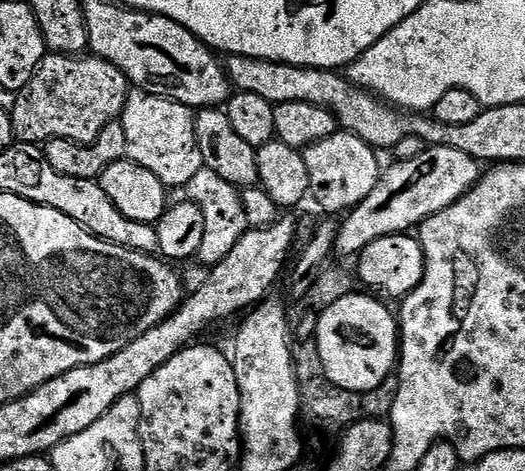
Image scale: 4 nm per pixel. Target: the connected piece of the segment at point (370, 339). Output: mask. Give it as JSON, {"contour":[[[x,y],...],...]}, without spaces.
{"contour":[[[355,294],[340,298],[340,302],[328,306],[328,310],[324,310],[324,314],[317,317],[316,320],[316,324],[318,324],[316,359],[322,363],[322,369],[326,372],[327,378],[336,386],[359,394],[376,390],[392,375],[400,360],[399,321],[388,312],[386,304],[381,299],[370,294],[365,295]]]}

